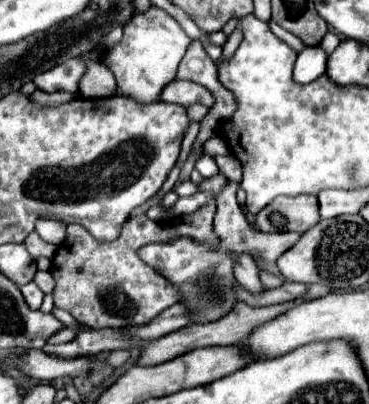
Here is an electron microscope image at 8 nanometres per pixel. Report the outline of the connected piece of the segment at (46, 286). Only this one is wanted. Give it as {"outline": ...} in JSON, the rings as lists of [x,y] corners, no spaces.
{"outline":[[[38,270],[33,281],[39,286],[44,294],[51,294],[55,287],[55,280],[49,270]]]}

